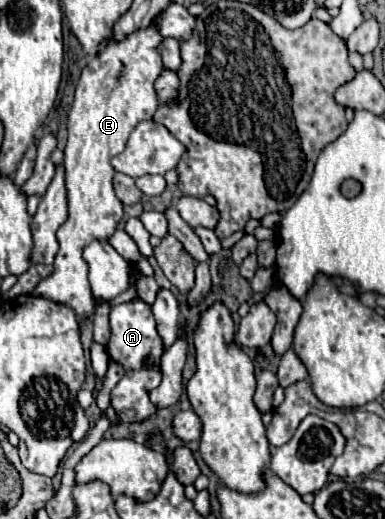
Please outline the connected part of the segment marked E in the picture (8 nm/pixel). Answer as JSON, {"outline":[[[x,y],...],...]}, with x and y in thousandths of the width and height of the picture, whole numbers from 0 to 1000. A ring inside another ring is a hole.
{"outline":[[[395,42],[374,58],[353,58],[312,81],[281,81],[270,96],[229,119],[197,166],[192,200],[177,224],[177,274],[166,289],[177,424],[151,439],[151,489],[140,524],[109,539],[83,566],[145,578],[187,593],[203,609],[229,609],[244,593],[244,574],[229,547],[229,509],[213,497],[213,478],[255,459],[286,459],[317,420],[317,389],[291,362],[296,324],[286,308],[327,285],[338,250],[364,231],[395,231],[410,193],[400,158],[421,143],[416,85],[421,66]]]}

